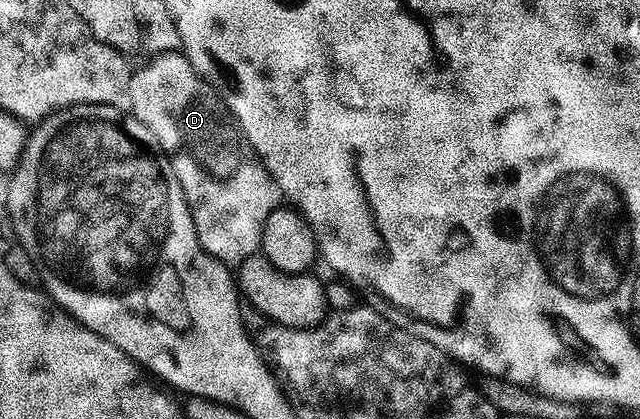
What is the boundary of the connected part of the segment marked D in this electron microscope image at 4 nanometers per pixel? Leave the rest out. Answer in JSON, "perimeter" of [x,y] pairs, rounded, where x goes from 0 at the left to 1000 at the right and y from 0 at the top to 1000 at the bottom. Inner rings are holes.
{"perimeter":[[[284,124],[245,126],[231,146],[236,146],[231,155],[206,172],[202,265],[216,289],[227,294],[233,313],[239,313],[242,344],[270,377],[277,437],[283,437],[314,589],[350,632],[372,637],[381,618],[406,601],[414,523],[420,523],[425,504],[439,489],[433,437],[356,270],[350,234],[311,181]]]}

